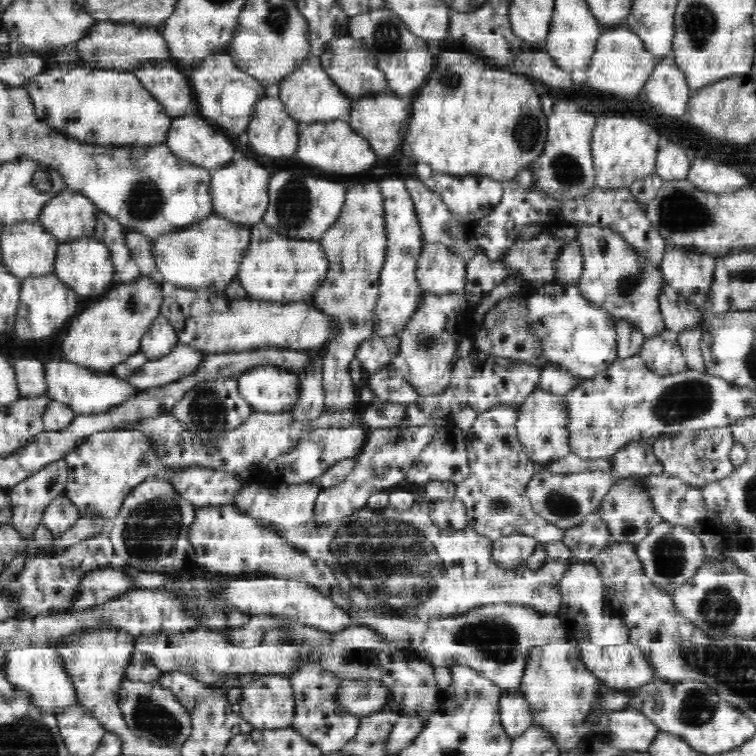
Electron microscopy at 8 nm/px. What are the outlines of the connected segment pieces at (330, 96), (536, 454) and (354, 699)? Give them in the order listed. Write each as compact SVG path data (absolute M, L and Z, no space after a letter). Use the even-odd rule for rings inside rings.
M307 55L299 62L294 72L288 74L278 84L279 97L285 105L286 112L301 126L319 121L346 119L351 111L353 100L334 84L316 55Z
M538 387L520 407L517 408L517 437L523 444L526 454L540 465L549 464L571 452L568 436L568 423L563 408L563 395L548 393Z
M374 680L362 682L354 681L354 684L346 684L338 690L338 703L346 708L346 711L354 716L368 716L380 708L390 708L389 690L386 690L380 682Z

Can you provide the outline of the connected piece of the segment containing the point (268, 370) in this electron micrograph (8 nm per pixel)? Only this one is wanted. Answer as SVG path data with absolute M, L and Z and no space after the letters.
M258 365L237 378L239 395L255 411L292 412L302 395L302 379L278 365Z

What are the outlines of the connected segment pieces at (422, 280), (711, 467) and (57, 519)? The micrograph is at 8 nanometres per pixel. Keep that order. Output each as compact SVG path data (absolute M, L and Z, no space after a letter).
M439 242L424 244L417 262L418 285L422 286L422 291L434 295L464 294L462 290L466 286L466 262L464 257L450 251L448 245Z
M715 427L664 435L650 445L654 456L664 464L664 474L678 477L691 487L700 488L711 481L726 478L735 470L729 457L735 441L730 427Z
M62 492L46 506L40 521L49 529L51 535L56 537L64 534L64 531L70 530L80 517L81 514L76 505Z

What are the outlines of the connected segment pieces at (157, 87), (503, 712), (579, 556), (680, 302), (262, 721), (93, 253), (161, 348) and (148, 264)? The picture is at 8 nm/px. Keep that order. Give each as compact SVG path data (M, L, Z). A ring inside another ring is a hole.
M144 66L132 70L138 72L138 80L150 94L161 101L165 112L170 116L184 116L190 114L190 106L194 104L192 98L192 84L188 78L174 66Z
M506 690L499 700L501 723L510 738L521 736L532 723L533 712L521 691Z
M599 510L588 514L582 524L565 532L562 542L572 551L571 560L592 563L599 552L610 544L608 527L599 517Z
M669 285L660 294L661 315L665 328L672 332L682 332L699 326L703 320L700 312L684 295L678 294Z
M268 673L258 680L246 679L243 684L240 715L257 729L282 730L291 727L295 716L295 696L291 683L280 673Z
M91 235L58 245L53 274L64 281L78 295L90 296L90 294L104 292L112 284L112 274L116 275L117 270L114 269L112 253L109 251L108 245L100 237Z
M158 314L141 338L141 351L147 360L154 360L170 352L178 344L176 331Z
M126 232L125 245L129 248L131 260L140 267L140 275L150 277L159 286L162 286L163 290L166 290L162 275L158 274L154 257L152 257L152 240L138 232Z

